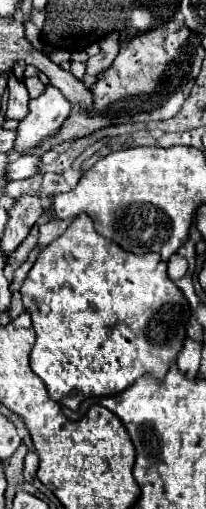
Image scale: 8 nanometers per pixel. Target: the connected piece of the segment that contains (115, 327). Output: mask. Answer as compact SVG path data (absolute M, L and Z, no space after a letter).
M84 213L78 215L58 239L40 251L20 295L36 331L30 367L48 387L48 395L72 411L78 411L80 403L88 397L108 397L126 391L142 375L162 381L170 365L176 363L186 341L190 303L168 279L166 263L160 255L134 255L120 249L116 243L98 235L92 219Z

